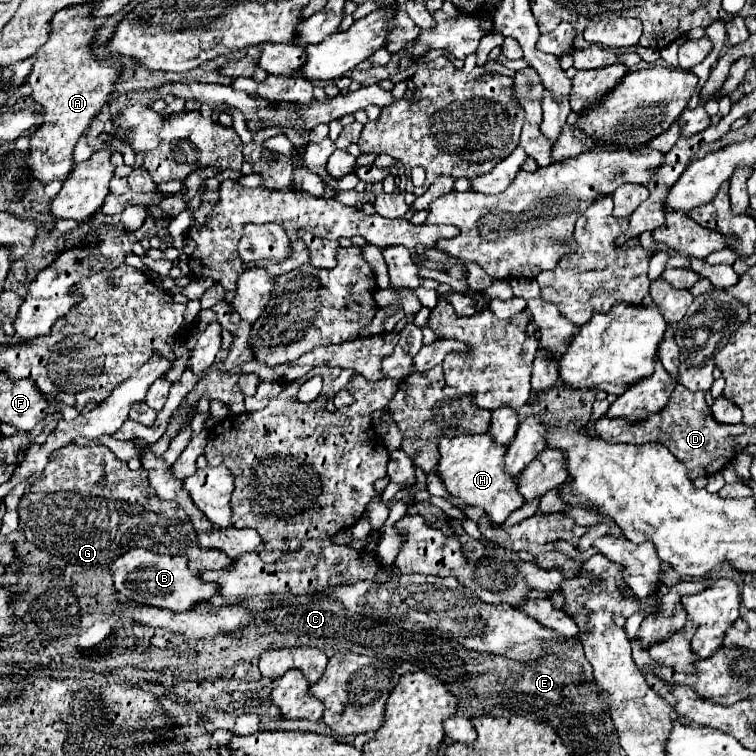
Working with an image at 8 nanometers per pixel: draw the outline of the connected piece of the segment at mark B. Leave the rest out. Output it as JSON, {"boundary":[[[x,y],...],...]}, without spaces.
{"boundary":[[[133,548],[111,564],[113,580],[117,592],[131,602],[167,608],[175,612],[185,612],[199,602],[209,602],[211,596],[219,592],[217,584],[209,584],[199,578],[195,570],[189,570],[189,560],[185,556],[163,556],[149,552],[145,548]]]}

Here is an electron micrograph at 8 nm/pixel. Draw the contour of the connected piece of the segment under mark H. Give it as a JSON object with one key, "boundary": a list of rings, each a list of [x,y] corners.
{"boundary":[[[461,434],[455,438],[441,436],[439,440],[439,452],[441,460],[437,464],[437,472],[443,478],[447,490],[451,496],[465,500],[471,506],[479,506],[487,512],[487,516],[495,524],[503,524],[511,512],[519,510],[525,504],[525,498],[521,498],[517,490],[517,478],[509,478],[505,474],[505,448],[501,444],[493,442],[491,434]]]}

